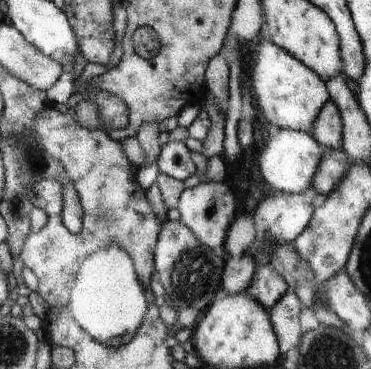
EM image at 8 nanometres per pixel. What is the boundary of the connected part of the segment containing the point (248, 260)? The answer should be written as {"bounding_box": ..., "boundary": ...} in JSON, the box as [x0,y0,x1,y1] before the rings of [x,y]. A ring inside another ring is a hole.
{"bounding_box":[221,253,257,295],"boundary":[[[249,253],[239,259],[232,258],[228,255],[221,276],[221,293],[227,295],[245,293],[246,289],[251,285],[257,263]]]}

